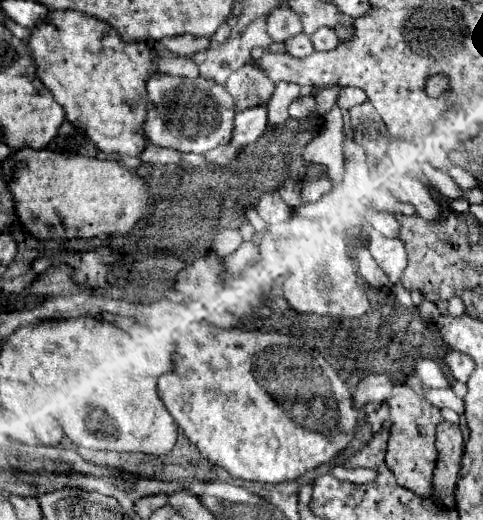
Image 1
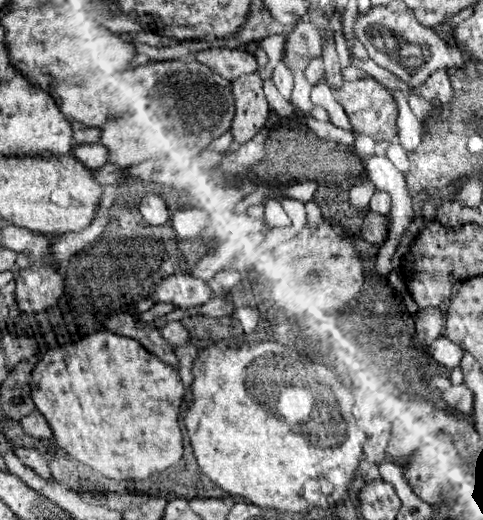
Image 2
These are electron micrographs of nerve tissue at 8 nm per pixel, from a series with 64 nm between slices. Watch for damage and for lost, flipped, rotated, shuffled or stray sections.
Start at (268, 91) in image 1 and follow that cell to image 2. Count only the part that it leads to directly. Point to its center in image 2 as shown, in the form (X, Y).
(252, 108)

